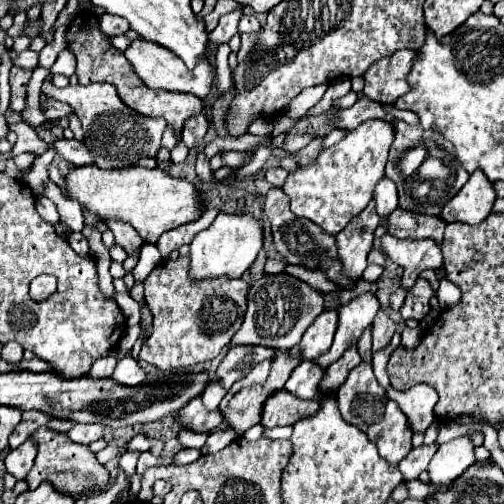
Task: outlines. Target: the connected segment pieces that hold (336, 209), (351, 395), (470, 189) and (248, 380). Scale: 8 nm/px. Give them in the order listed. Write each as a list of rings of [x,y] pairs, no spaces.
[[[364,121],[354,131],[350,131],[342,141],[324,149],[320,157],[296,173],[290,173],[284,183],[284,193],[292,199],[292,213],[296,217],[310,219],[320,225],[326,233],[336,235],[346,223],[366,209],[372,199],[374,185],[384,179],[384,167],[388,161],[388,151],[394,143],[394,123],[392,121]]]
[[[360,363],[356,369],[352,369],[348,379],[336,391],[336,397],[344,421],[362,429],[378,447],[382,459],[386,459],[390,465],[398,465],[408,455],[408,451],[412,449],[412,429],[408,425],[408,417],[402,413],[396,401],[388,399],[386,389],[378,385],[370,363]]]
[[[478,169],[470,175],[466,185],[442,207],[440,217],[448,223],[462,221],[468,225],[478,225],[492,213],[496,193],[486,175]]]
[[[276,353],[272,359],[266,359],[262,363],[258,363],[244,379],[240,379],[238,383],[234,383],[230,387],[230,391],[224,395],[224,399],[220,401],[220,413],[226,421],[226,425],[238,435],[242,437],[250,427],[254,427],[256,423],[260,423],[260,411],[262,411],[262,403],[266,401],[266,397],[270,393],[274,393],[274,389],[282,389],[286,379],[290,377],[292,369],[300,363],[300,359],[296,357],[288,357],[288,353]]]

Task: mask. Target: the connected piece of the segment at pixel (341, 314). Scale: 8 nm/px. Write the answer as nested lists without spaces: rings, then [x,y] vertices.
[[[366,291],[358,297],[354,297],[350,303],[340,305],[336,311],[338,311],[338,329],[334,335],[334,343],[332,343],[330,351],[326,351],[318,359],[314,359],[322,369],[326,369],[330,363],[338,361],[350,345],[358,343],[362,331],[372,323],[372,319],[380,311],[380,301],[378,301],[376,293]]]

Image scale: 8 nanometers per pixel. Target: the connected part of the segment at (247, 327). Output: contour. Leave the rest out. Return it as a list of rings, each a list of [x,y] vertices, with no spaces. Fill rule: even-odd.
[[[288,273],[264,275],[254,283],[254,287],[250,287],[248,311],[244,315],[240,331],[232,337],[232,345],[264,345],[272,349],[290,349],[300,343],[304,331],[322,311],[322,293],[312,289],[308,283]]]

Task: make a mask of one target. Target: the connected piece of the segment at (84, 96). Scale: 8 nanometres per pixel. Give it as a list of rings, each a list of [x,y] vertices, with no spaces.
[[[44,81],[42,93],[46,97],[54,97],[56,101],[64,101],[74,109],[84,129],[84,145],[90,149],[90,153],[94,153],[94,163],[98,167],[102,169],[130,167],[138,163],[138,159],[142,157],[156,157],[166,121],[160,117],[152,119],[134,113],[134,109],[130,109],[120,101],[112,85],[90,83],[90,85],[68,85],[64,89],[58,89],[52,83]]]

